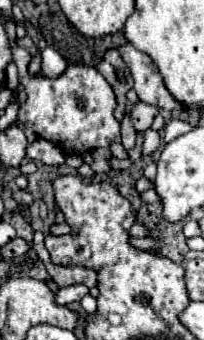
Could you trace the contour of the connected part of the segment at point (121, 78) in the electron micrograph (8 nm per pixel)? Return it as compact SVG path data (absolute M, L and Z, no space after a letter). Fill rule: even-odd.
M108 49L102 57L102 61L96 65L96 71L102 73L102 77L112 85L112 89L116 93L116 101L118 101L114 117L118 121L122 121L124 113L126 113L126 93L134 85L130 69L126 67L126 63L122 61L122 57L116 49Z

